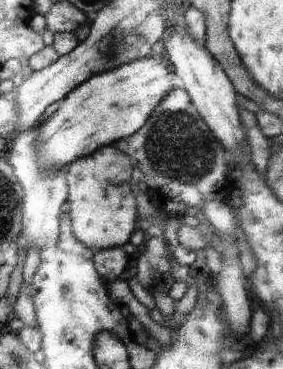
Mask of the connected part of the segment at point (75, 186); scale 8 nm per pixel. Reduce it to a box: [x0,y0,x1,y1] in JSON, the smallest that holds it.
[68,146,137,251]

